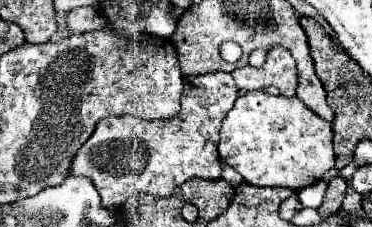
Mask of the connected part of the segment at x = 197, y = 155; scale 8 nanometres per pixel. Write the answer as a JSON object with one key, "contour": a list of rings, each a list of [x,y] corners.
{"contour":[[[211,72],[203,76],[187,76],[183,80],[183,104],[181,112],[169,120],[141,120],[135,116],[109,116],[103,118],[91,138],[77,150],[69,176],[85,176],[89,178],[97,192],[101,194],[101,202],[107,210],[115,210],[117,206],[125,204],[133,194],[145,192],[151,196],[169,196],[177,186],[187,182],[189,178],[207,178],[217,180],[221,178],[221,162],[219,162],[219,130],[221,122],[227,112],[233,108],[235,100],[239,98],[239,90],[227,72]]]}

